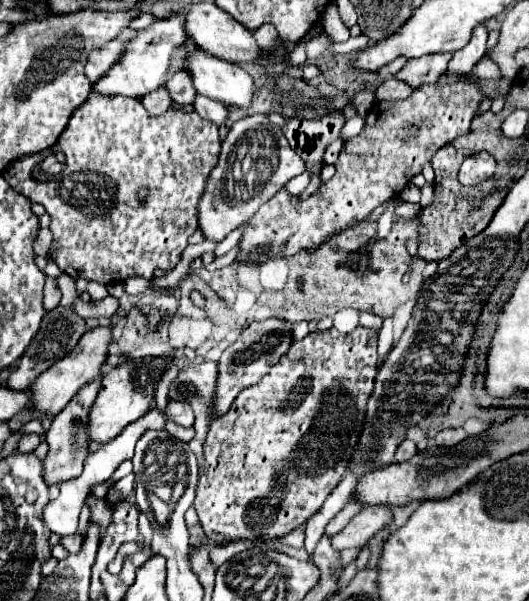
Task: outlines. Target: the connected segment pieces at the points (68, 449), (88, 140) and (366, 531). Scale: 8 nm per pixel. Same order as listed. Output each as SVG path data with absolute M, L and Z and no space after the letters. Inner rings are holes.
M92 380L68 402L68 406L58 416L54 416L52 426L46 432L46 442L48 442L48 448L50 448L48 456L44 460L46 486L54 486L54 484L58 486L60 482L78 478L82 474L82 466L84 466L84 460L86 460L86 454L88 454L88 442L90 442L88 414L90 414L90 408L92 408L92 404L98 396L98 388L100 388L100 380Z
M92 90L88 100L72 114L66 130L56 140L54 146L12 162L4 170L2 176L8 180L8 184L16 192L24 194L32 202L42 204L46 208L46 212L52 216L50 230L54 234L54 242L52 242L52 248L50 248L48 256L50 256L50 260L54 260L62 268L62 272L66 272L74 280L88 278L88 280L94 280L94 282L100 282L100 284L116 284L116 282L124 282L124 280L134 278L134 276L150 280L156 270L168 272L168 270L172 270L178 264L180 254L188 246L188 238L198 230L198 196L202 196L202 188L206 188L206 176L210 176L214 164L218 162L218 152L220 152L218 126L210 124L208 120L202 120L198 116L198 112L180 112L180 110L172 108L172 110L168 110L166 114L162 114L158 118L156 116L150 118L146 108L142 108L142 100L140 98L98 96L98 92ZM140 190L148 190L148 196L144 200L138 198Z
M376 504L374 508L364 508L360 514L356 514L350 524L332 536L332 546L336 550L344 548L362 548L370 542L370 538L386 528L390 520L394 518L394 512L390 506L382 508L382 504Z

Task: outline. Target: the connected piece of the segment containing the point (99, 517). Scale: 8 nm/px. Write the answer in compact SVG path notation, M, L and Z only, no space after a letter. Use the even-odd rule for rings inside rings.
M92 492L88 494L86 504L90 506L90 512L92 512L90 524L98 524L98 528L102 528L102 532L106 532L106 528L108 528L110 522L112 522L114 506L106 500L106 496L104 496L104 498L96 498Z

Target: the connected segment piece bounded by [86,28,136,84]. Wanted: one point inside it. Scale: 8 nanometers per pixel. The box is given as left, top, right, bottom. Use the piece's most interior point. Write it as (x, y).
(100, 61)

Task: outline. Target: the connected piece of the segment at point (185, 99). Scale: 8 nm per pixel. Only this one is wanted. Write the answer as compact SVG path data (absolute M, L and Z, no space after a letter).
M180 70L176 72L168 82L166 82L168 90L170 90L170 96L174 96L172 100L176 104L192 104L194 102L194 96L198 94L192 80L190 80L190 72L186 70Z

